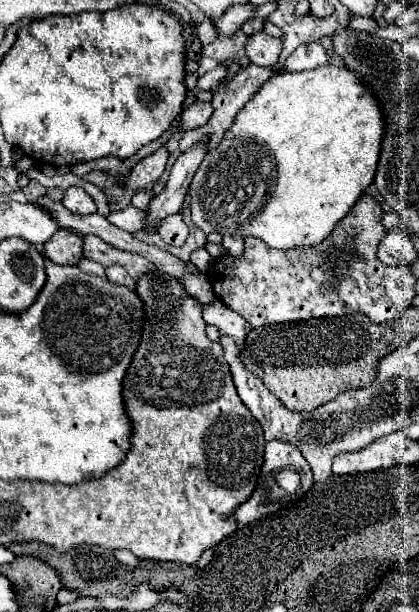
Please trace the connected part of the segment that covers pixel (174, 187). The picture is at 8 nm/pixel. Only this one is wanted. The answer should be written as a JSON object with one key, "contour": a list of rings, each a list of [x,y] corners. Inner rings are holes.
{"contour":[[[203,138],[201,142],[193,144],[187,152],[181,152],[177,156],[163,192],[159,196],[155,196],[155,200],[151,200],[151,204],[149,204],[149,220],[147,220],[145,232],[153,232],[153,224],[157,220],[161,220],[169,214],[181,212],[183,200],[187,196],[187,188],[189,188],[199,164],[203,162],[203,158],[207,154],[207,144],[209,144],[209,138]]]}

